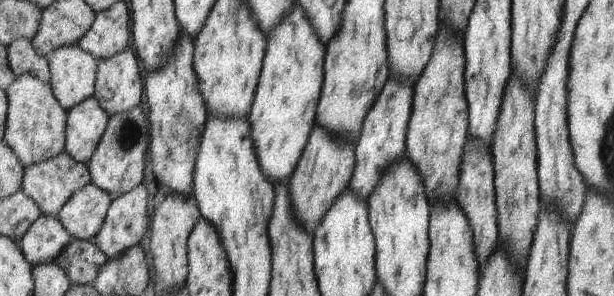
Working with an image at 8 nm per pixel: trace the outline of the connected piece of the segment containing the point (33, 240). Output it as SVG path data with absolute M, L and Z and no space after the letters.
M42 214L18 245L35 267L57 262L73 239L57 217Z

